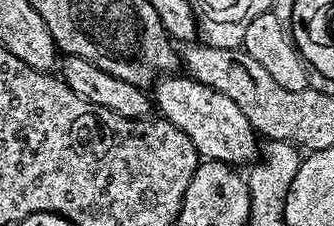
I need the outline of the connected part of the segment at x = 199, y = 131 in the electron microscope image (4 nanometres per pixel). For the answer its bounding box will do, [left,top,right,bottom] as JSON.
[153,74,261,166]

